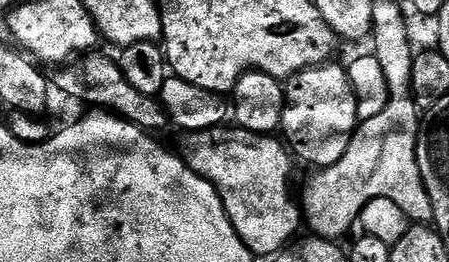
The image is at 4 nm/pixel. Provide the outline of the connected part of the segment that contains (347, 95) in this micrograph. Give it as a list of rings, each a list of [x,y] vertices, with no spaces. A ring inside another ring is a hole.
[[[326,61],[297,75],[291,75],[284,84],[285,108],[280,134],[290,152],[300,162],[302,159],[303,162],[310,163],[313,169],[335,165],[335,161],[339,161],[339,157],[347,153],[347,145],[351,145],[353,132],[357,130],[359,122],[357,98],[348,70],[333,62]]]

